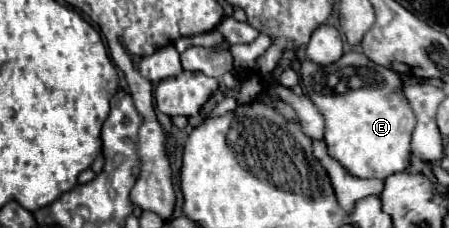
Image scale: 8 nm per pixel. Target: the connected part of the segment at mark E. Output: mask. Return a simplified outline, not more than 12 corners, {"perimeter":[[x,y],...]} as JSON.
{"perimeter":[[348,51],[298,63],[332,159],[410,167],[416,117],[398,73]]}

